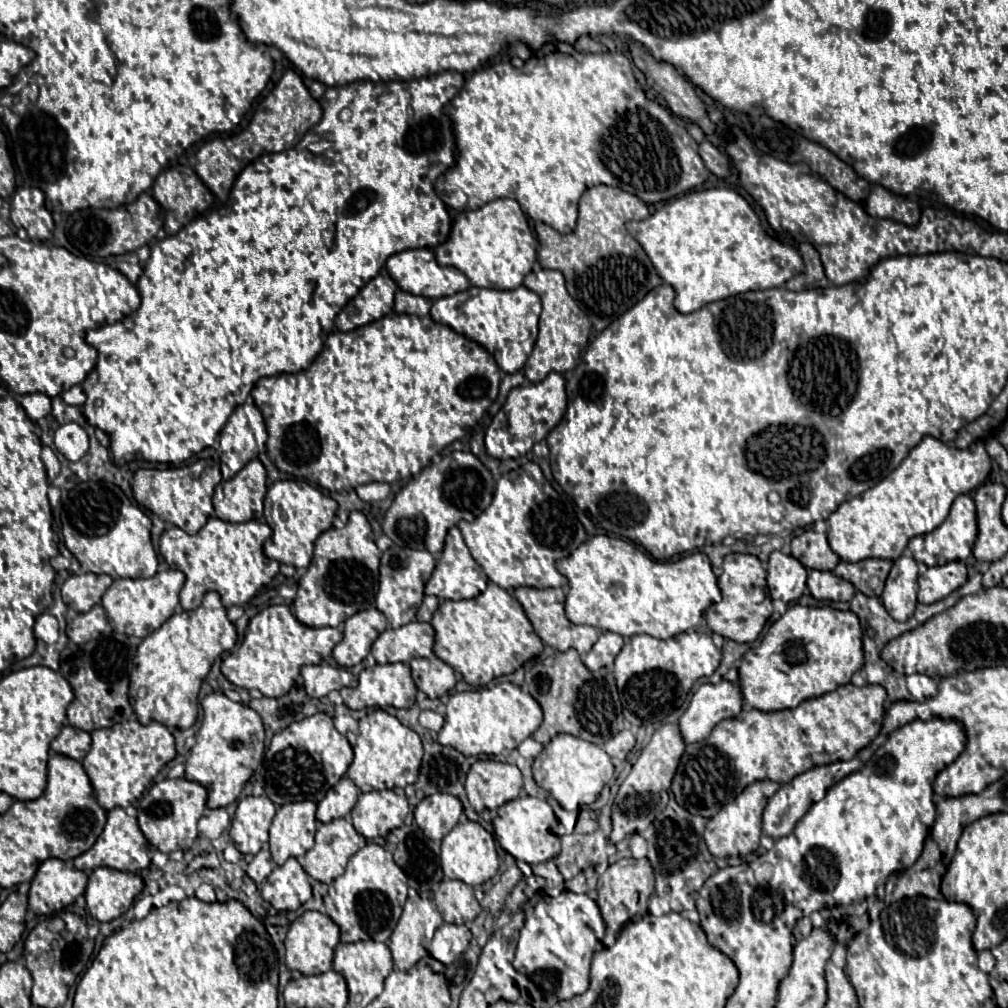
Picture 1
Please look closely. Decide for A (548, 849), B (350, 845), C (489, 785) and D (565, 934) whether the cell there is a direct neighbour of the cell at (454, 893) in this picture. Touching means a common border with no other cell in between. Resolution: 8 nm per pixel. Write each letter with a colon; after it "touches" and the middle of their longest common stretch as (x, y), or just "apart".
A: apart
B: apart
C: apart
D: apart

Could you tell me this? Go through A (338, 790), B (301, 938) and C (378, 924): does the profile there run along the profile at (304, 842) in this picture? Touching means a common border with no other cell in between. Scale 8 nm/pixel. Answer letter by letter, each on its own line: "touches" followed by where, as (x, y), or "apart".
A: touches (315, 813)
B: apart
C: apart

